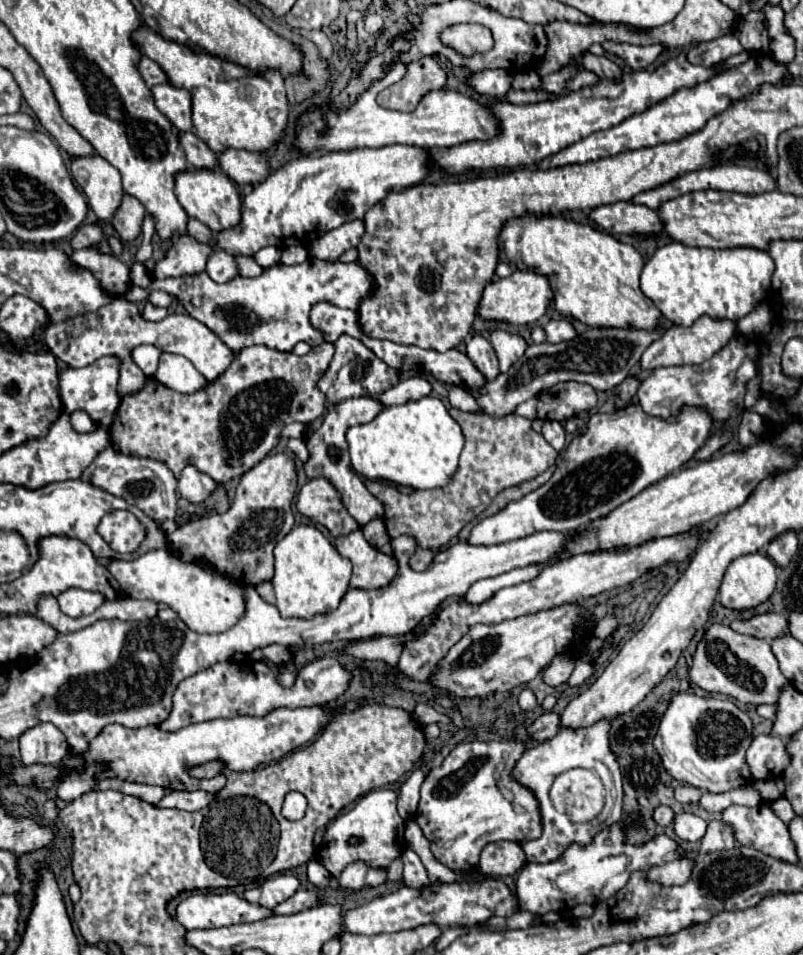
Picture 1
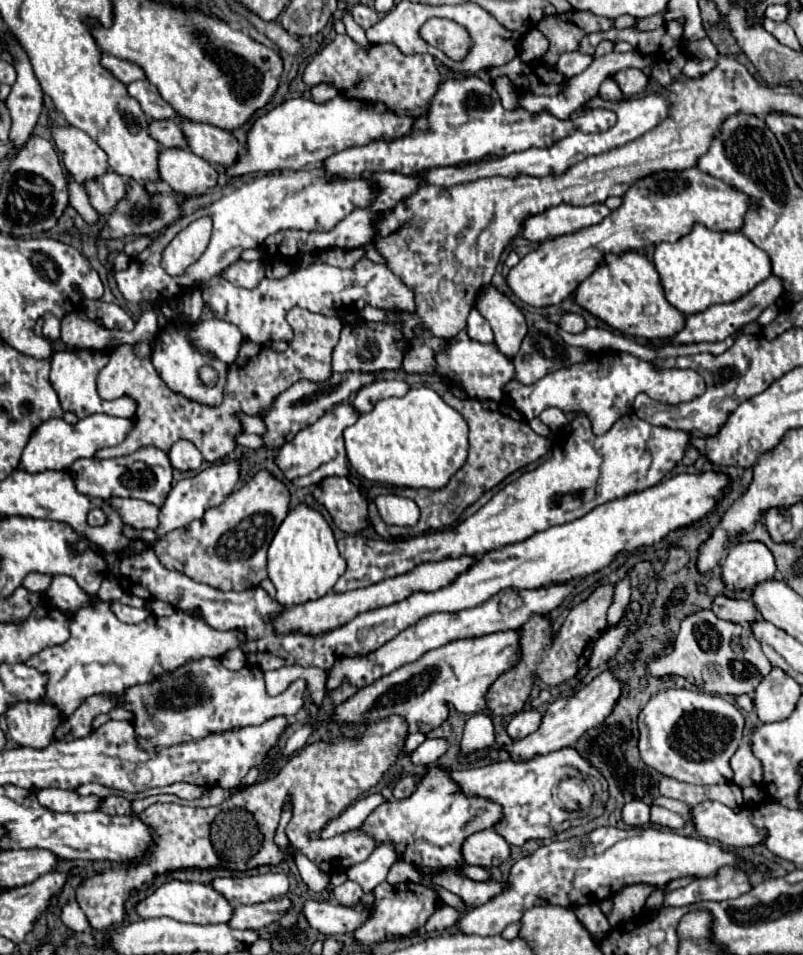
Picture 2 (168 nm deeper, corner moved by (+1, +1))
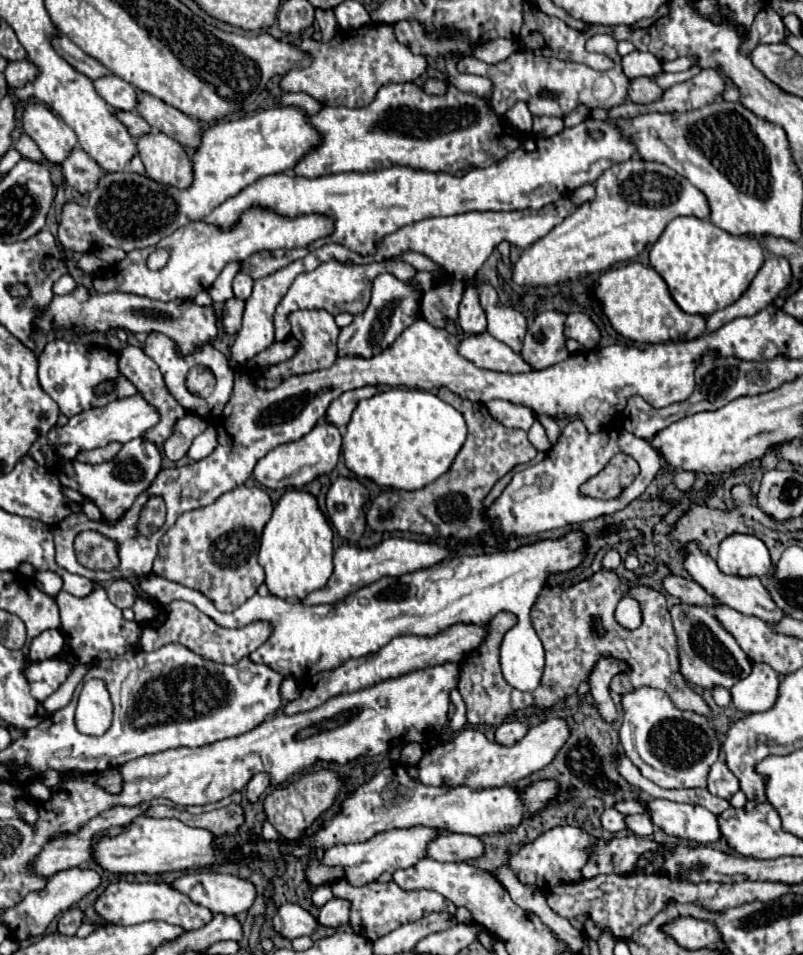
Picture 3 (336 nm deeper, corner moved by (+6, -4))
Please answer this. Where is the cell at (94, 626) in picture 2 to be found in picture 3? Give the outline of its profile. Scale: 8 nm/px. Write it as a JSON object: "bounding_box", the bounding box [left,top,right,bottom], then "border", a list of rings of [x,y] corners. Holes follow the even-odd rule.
{"bounding_box":[55,587,139,665],"border":[[[95,587],[85,597],[75,597],[61,591],[55,599],[61,611],[61,631],[65,635],[63,659],[71,659],[75,665],[93,663],[99,659],[113,659],[115,655],[137,647],[135,639],[139,639],[139,625],[135,621],[127,621],[121,615],[121,609],[109,601],[103,587]]]}

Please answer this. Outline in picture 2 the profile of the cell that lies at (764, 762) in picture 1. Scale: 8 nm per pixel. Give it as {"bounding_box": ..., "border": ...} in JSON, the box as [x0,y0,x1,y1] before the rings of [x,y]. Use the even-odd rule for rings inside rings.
{"bounding_box":[730,742,764,788],"border":[[[750,742],[740,744],[736,754],[732,756],[730,766],[734,770],[734,782],[740,788],[744,788],[744,786],[760,786],[762,784],[762,774],[764,774],[762,772],[762,762],[754,756]]]}

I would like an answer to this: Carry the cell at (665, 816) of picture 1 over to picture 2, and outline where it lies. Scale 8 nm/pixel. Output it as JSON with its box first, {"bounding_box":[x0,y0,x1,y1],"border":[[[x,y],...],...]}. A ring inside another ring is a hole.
{"bounding_box":[622,802,650,826],"border":[[[630,802],[622,810],[622,820],[630,826],[650,826],[650,806],[644,802]]]}

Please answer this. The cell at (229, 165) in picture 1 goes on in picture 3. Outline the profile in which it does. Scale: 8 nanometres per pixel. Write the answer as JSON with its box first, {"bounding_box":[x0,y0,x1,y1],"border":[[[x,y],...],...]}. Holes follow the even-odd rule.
{"bounding_box":[135,91,201,149],"border":[[[137,91],[135,111],[151,125],[153,131],[163,131],[169,137],[177,139],[181,145],[189,145],[193,149],[199,145],[199,135],[201,135],[199,125],[179,109],[167,105],[165,101],[149,93]]]}

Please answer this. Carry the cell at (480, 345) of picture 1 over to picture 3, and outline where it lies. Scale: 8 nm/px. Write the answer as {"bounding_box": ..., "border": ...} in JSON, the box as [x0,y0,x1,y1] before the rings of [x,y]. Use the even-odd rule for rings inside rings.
{"bounding_box":[459,285,487,335],"border":[[[465,285],[463,299],[459,305],[459,325],[467,335],[477,335],[479,331],[487,329],[485,311],[479,303],[479,293],[475,285]]]}

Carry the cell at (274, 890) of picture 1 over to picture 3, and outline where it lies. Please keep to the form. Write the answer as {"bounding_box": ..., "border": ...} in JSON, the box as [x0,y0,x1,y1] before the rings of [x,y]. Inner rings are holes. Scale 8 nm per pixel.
{"bounding_box":[171,871,255,915],"border":[[[197,871],[177,877],[171,887],[187,895],[193,903],[207,907],[211,913],[239,915],[245,913],[255,901],[253,883],[235,875],[223,875],[213,871]]]}

